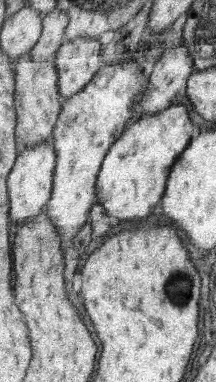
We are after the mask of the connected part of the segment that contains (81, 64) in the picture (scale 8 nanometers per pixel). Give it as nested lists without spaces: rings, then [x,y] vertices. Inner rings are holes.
[[[79,37],[59,49],[55,59],[59,73],[62,103],[80,93],[104,67],[102,45],[98,38]]]

